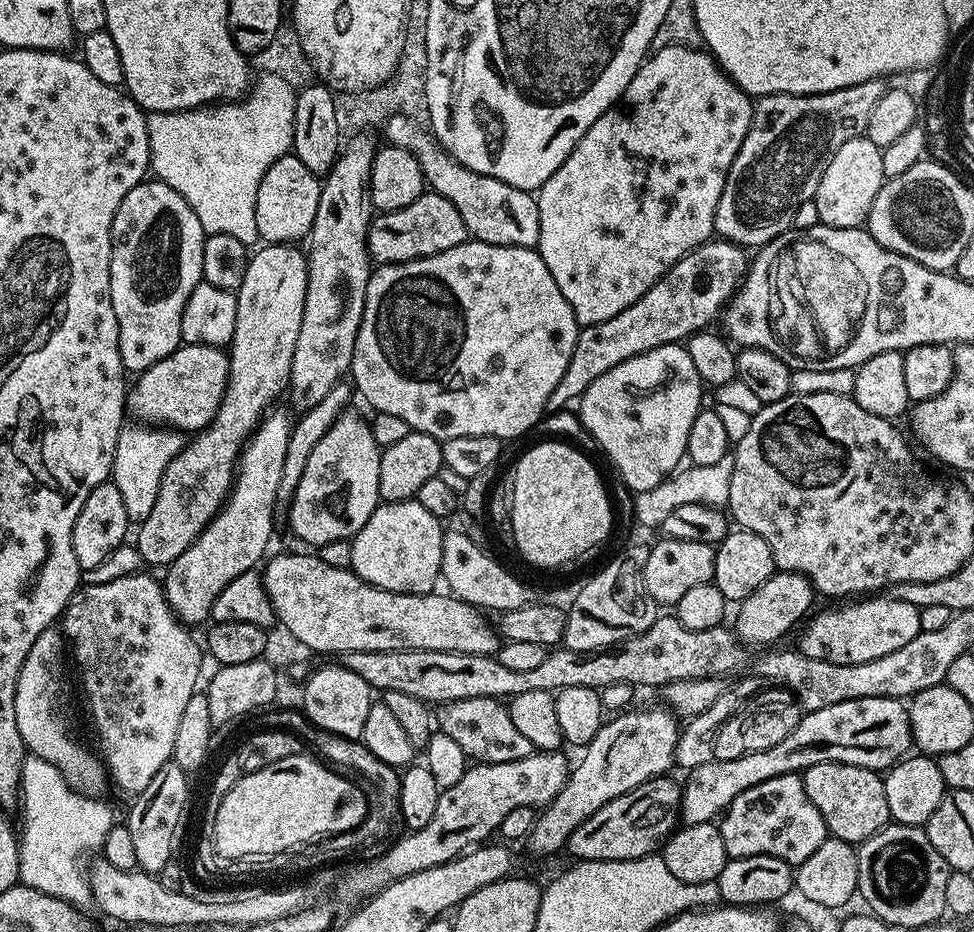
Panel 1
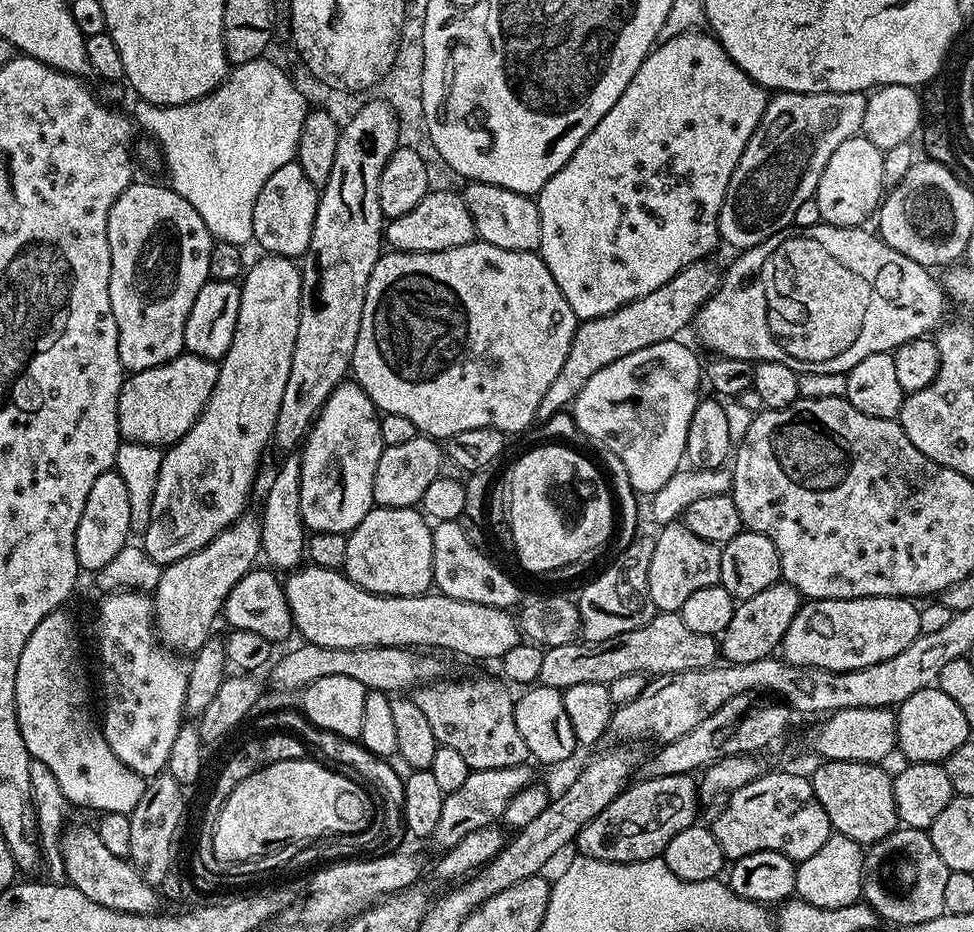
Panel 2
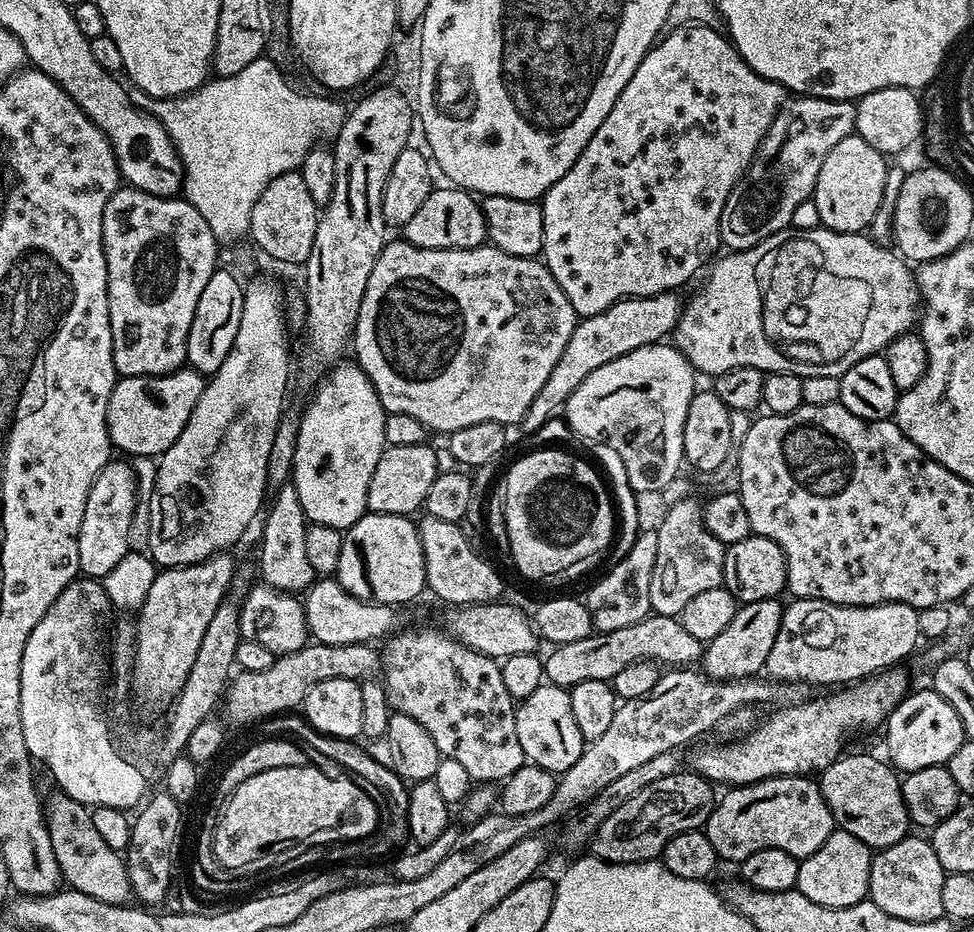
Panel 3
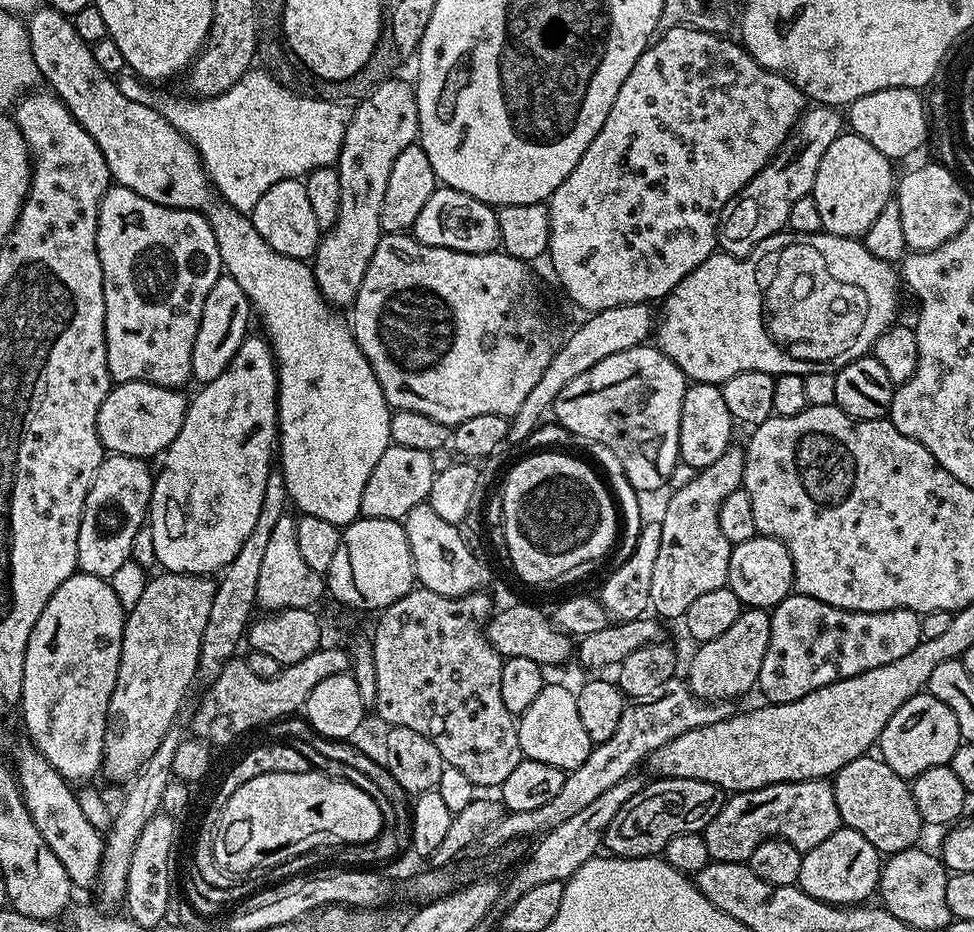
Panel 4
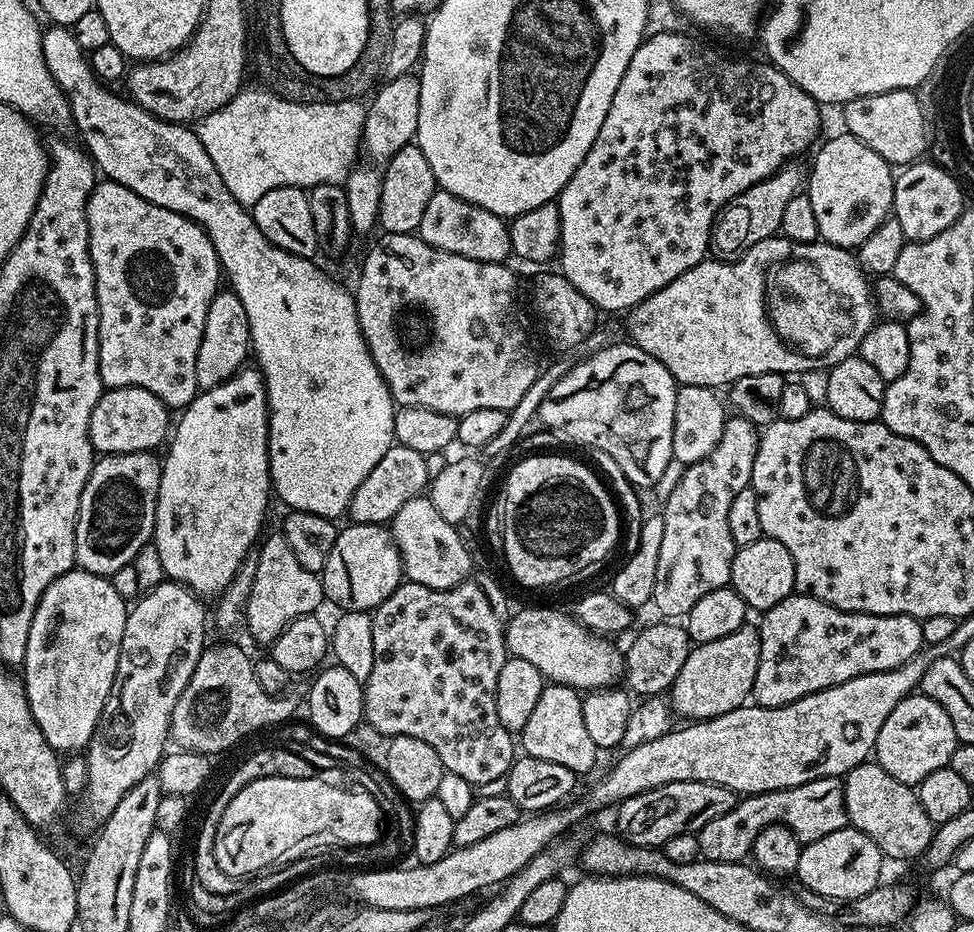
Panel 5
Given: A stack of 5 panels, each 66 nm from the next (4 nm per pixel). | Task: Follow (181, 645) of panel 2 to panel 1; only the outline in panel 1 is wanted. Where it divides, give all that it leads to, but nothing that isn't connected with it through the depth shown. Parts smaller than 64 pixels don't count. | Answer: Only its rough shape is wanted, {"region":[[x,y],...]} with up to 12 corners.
{"region":[[293,417],[244,443],[219,514],[162,576],[185,626],[265,559]]}

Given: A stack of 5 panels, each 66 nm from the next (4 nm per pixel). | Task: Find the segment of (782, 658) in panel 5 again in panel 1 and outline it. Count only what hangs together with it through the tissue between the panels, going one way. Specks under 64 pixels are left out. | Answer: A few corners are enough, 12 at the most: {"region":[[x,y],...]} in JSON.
{"region":[[880,594],[817,611],[799,651],[874,662],[921,632],[920,609]]}

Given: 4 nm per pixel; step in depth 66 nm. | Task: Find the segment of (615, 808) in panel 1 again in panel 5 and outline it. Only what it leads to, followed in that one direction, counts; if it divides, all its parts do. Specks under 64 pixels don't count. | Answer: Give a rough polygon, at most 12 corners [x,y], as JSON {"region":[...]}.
{"region":[[670,782],[623,801],[614,832],[663,849],[729,812],[737,793]]}

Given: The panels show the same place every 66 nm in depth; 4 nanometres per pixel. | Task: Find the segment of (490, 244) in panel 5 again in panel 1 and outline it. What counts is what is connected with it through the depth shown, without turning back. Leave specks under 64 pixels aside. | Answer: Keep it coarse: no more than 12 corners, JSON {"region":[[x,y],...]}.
{"region":[[428,190],[373,215],[377,265],[442,254],[467,239],[454,202]]}

